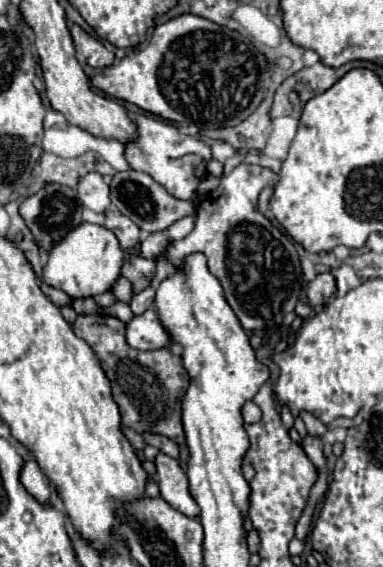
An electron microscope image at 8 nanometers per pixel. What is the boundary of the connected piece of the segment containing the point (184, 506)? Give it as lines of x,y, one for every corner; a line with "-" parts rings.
159,452
155,458
155,466
157,466
159,490
161,490
163,500
177,512
189,518
195,518
199,514
199,506
189,490
189,478
185,470
181,468
179,460

